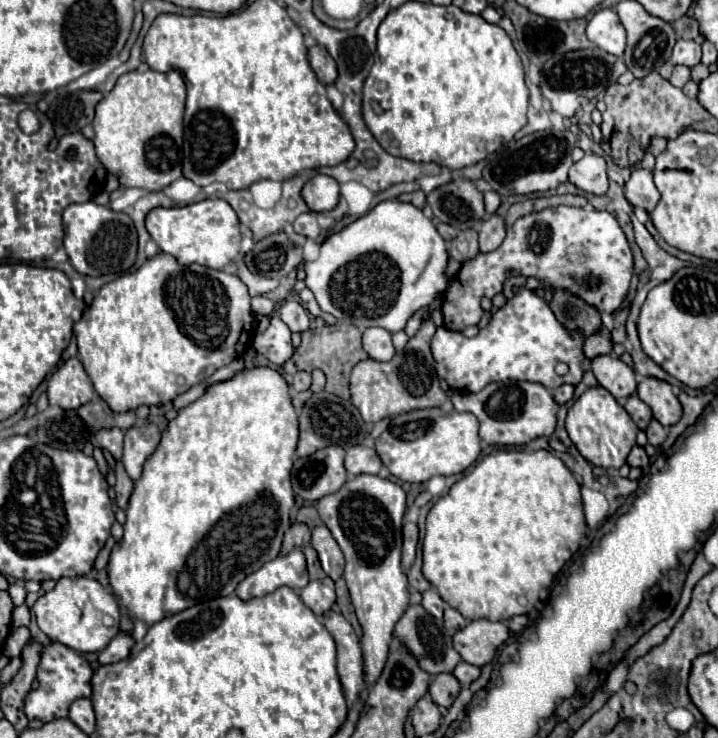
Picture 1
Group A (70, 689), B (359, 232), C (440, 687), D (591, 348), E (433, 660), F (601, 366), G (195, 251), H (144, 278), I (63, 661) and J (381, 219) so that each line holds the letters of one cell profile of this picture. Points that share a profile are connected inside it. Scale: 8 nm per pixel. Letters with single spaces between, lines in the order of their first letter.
A I
B J
C
D
E
F
G
H

